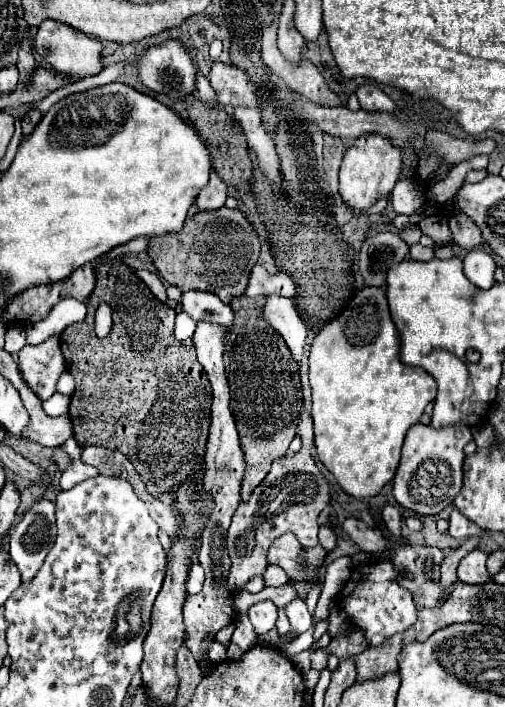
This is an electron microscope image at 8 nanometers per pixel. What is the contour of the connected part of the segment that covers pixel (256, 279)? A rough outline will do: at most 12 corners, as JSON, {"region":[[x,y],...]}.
{"region":[[262,265],[252,269],[244,294],[256,297],[290,293],[296,285],[284,273],[270,275]]}

